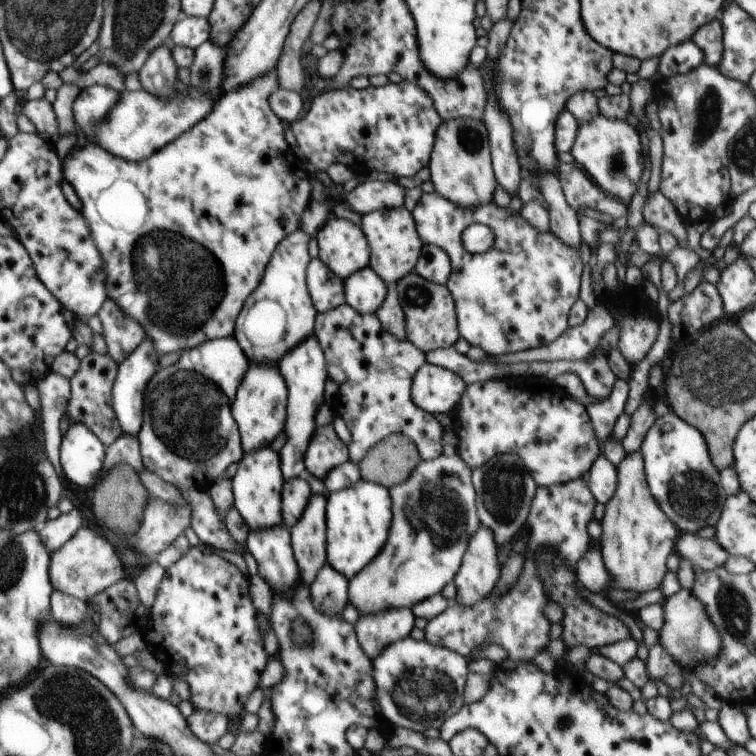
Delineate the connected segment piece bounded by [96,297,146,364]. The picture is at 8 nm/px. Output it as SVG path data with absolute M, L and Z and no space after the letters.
M108 297L97 314L103 324L103 338L110 358L118 364L126 360L146 338L144 327L128 316Z

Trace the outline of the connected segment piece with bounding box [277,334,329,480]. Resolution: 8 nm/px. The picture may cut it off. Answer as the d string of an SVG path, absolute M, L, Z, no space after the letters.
M313 334L297 347L288 351L277 366L279 373L283 376L287 384L287 419L285 422L286 442L279 452L280 468L285 480L300 477L306 474L305 454L317 429L318 409L325 402L325 384L329 378L326 368L326 359L319 345L317 338Z

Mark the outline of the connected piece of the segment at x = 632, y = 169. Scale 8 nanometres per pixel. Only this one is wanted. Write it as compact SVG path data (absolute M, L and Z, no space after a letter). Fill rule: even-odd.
M598 115L587 123L580 123L579 128L570 150L575 162L582 166L581 170L604 192L628 205L644 172L642 143L637 130L626 121L609 119L604 115Z

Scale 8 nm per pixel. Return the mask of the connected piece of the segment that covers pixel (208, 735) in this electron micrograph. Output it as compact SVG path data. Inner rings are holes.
M194 710L186 720L189 729L208 744L216 744L228 732L228 718L224 715Z

